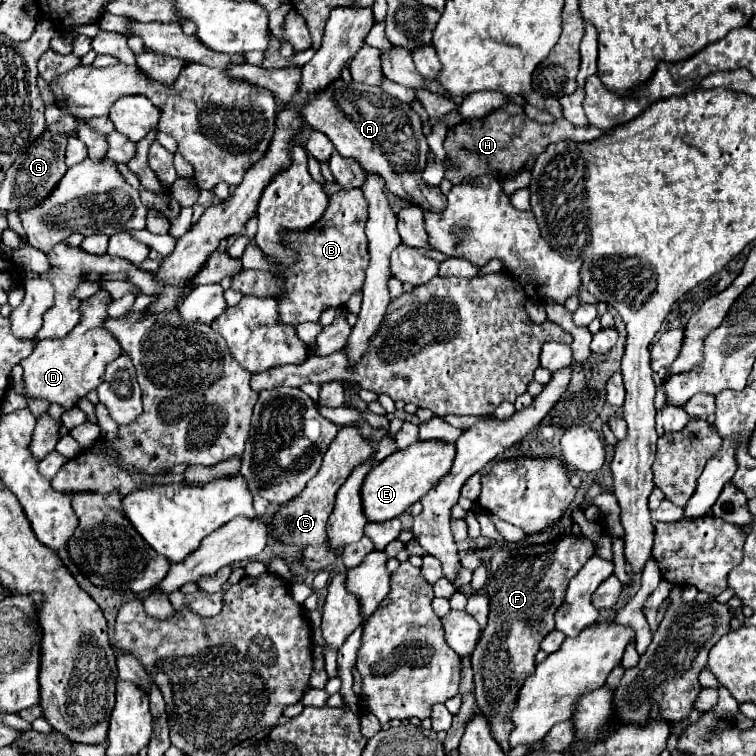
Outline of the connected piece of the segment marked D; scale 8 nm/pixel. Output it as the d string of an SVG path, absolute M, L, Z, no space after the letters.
M106 290L96 292L82 302L82 318L64 338L38 340L34 352L24 358L20 364L24 368L24 398L26 400L44 400L48 404L58 402L64 410L72 410L80 398L90 390L96 390L100 380L104 380L106 366L120 356L118 340L102 328L106 314L106 304L110 294Z

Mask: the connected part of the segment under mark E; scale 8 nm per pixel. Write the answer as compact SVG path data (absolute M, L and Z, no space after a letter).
M418 440L412 446L398 450L380 464L376 464L376 468L372 468L362 486L362 502L366 518L372 522L384 522L400 516L406 508L418 502L430 488L434 488L448 474L454 456L456 456L454 444L442 440L428 440L428 442Z

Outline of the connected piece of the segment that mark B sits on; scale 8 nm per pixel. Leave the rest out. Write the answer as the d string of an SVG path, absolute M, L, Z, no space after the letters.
M358 188L356 190L340 190L340 192L332 194L324 216L312 228L308 228L308 232L288 232L288 230L284 232L282 244L284 244L284 248L288 248L292 252L298 252L296 264L284 266L284 264L276 262L274 256L264 254L264 258L268 260L272 270L242 268L236 276L232 276L232 286L230 288L242 292L242 296L270 296L270 298L276 298L278 300L280 322L290 324L290 326L298 326L302 322L318 322L320 314L326 308L346 306L348 298L362 290L364 278L366 278L366 268L370 264L368 242L366 242L366 234L364 234L364 224L368 220L366 206L368 206L368 202L364 200L364 194Z

